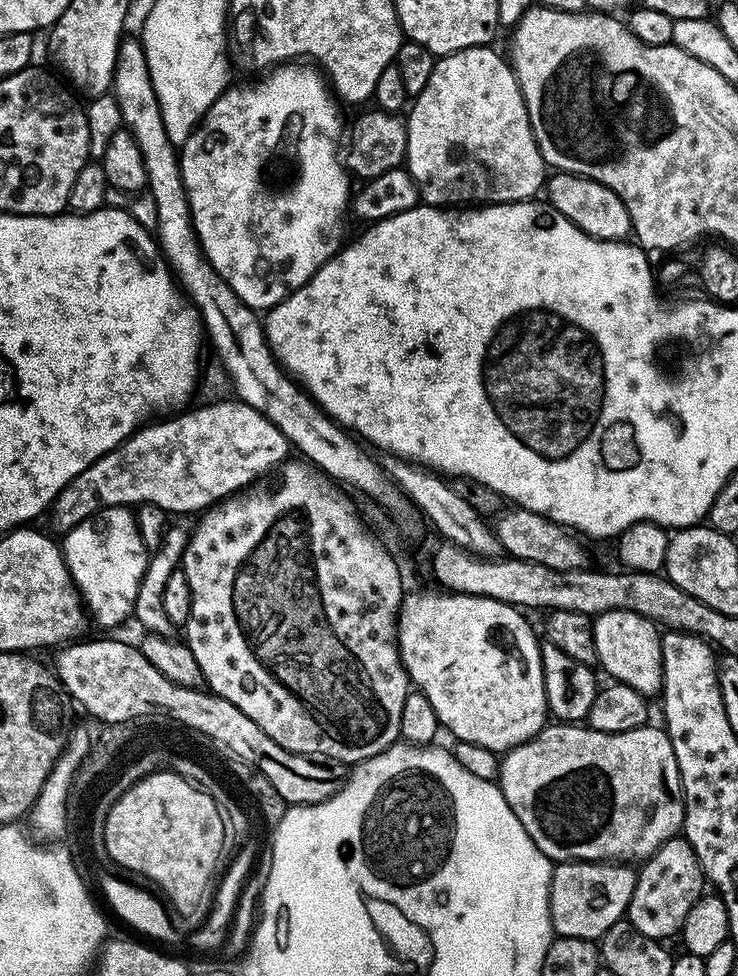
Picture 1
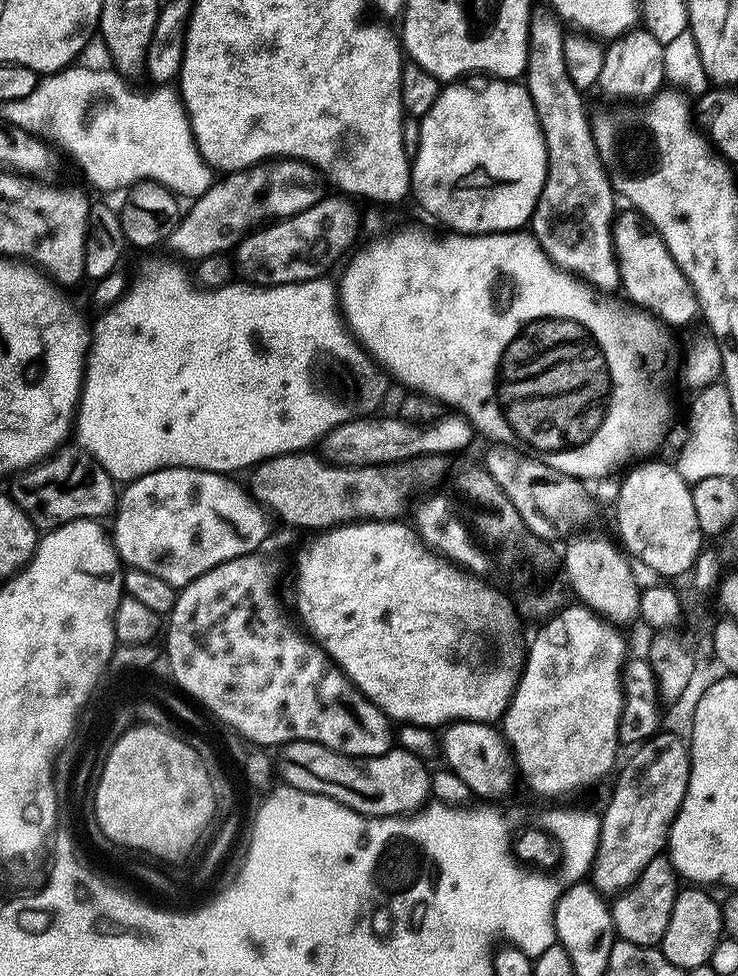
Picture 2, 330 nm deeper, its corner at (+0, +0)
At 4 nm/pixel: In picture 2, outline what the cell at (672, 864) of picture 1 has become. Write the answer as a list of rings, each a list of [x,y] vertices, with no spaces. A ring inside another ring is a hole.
[[[661,854],[646,862],[636,881],[611,901],[610,911],[615,935],[638,946],[651,948],[659,945],[662,934],[666,934],[670,913],[674,911],[674,898],[681,887],[677,870],[667,855]]]

